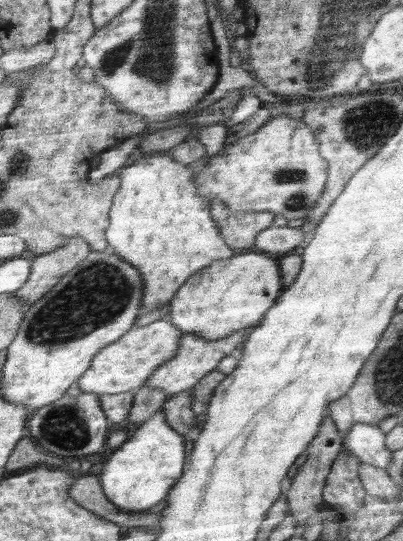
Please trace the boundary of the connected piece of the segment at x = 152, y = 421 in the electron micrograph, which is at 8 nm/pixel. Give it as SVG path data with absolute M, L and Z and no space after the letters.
M158 409L154 416L146 419L134 432L134 435L114 450L110 459L104 464L99 481L104 495L115 504L118 509L127 512L149 512L159 508L170 492L170 487L181 478L186 461L185 437L166 423L164 411Z

